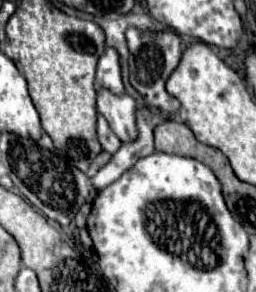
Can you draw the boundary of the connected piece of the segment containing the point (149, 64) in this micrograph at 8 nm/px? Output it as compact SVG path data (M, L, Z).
M130 27L126 31L128 41L128 69L130 69L130 85L144 97L148 107L158 107L162 113L174 115L180 109L180 103L166 93L166 79L172 75L172 71L180 63L180 55L184 53L182 37L170 29L162 31L140 31L136 27Z

